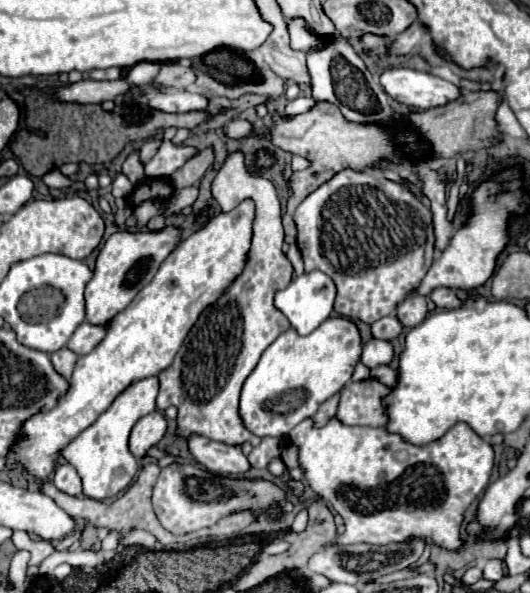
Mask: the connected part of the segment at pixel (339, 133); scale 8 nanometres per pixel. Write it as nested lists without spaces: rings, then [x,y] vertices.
[[[316,103],[308,113],[300,113],[294,117],[284,117],[282,113],[274,111],[274,113],[270,113],[270,117],[264,125],[264,135],[272,141],[272,145],[276,145],[288,153],[302,155],[310,161],[308,169],[296,171],[288,179],[292,195],[288,199],[286,213],[282,215],[282,223],[284,223],[286,243],[290,243],[290,245],[296,243],[296,225],[292,221],[292,213],[308,197],[308,193],[318,189],[318,185],[322,185],[334,173],[348,169],[348,167],[362,171],[362,169],[370,169],[382,157],[388,157],[392,161],[402,159],[400,149],[394,145],[394,141],[390,141],[390,133],[386,133],[386,129],[380,129],[376,125],[350,125],[350,121],[346,121],[342,117],[340,109],[330,103]]]

